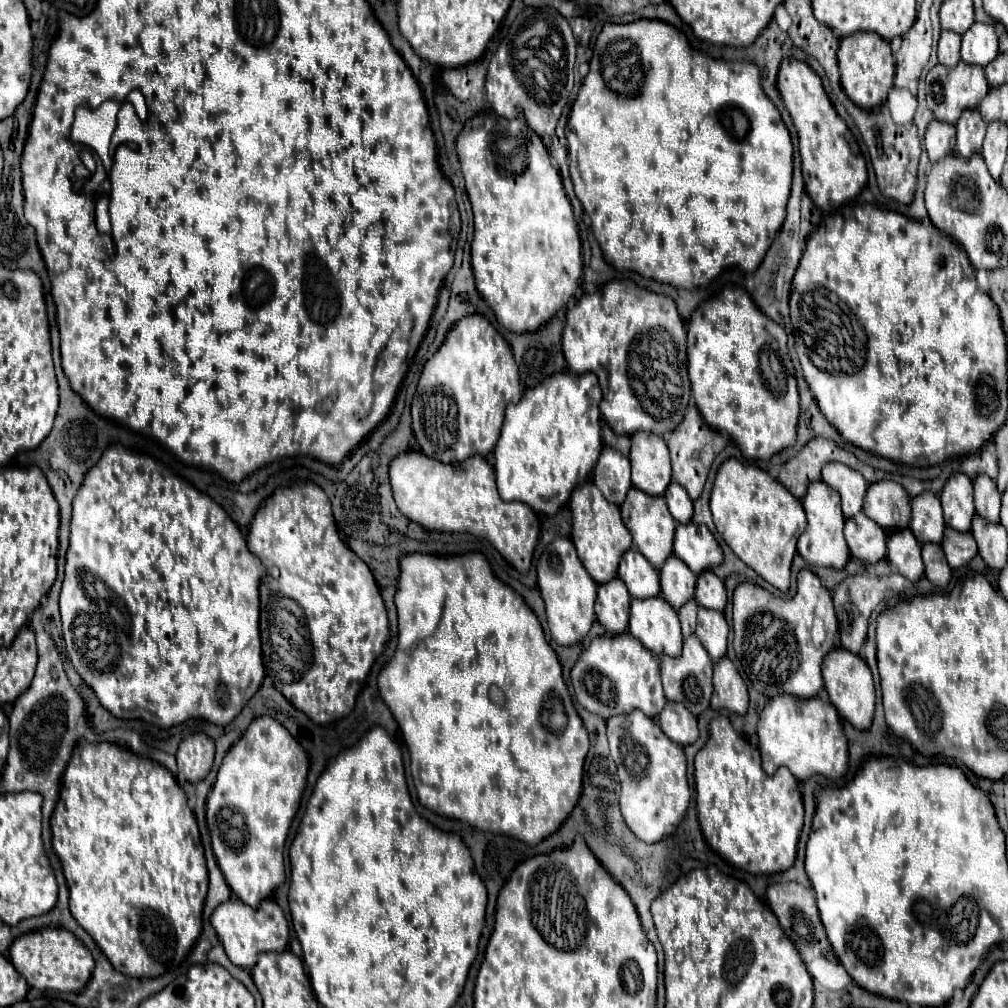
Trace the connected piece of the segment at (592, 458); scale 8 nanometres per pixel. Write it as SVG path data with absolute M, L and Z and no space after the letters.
M554 373L536 387L524 391L522 399L508 405L502 435L494 449L494 471L498 491L506 501L522 501L538 513L554 515L570 497L574 485L588 481L602 451L600 437L600 401L602 389L594 373Z

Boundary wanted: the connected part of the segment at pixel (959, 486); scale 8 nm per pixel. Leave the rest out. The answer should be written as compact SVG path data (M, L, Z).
M954 473L944 483L940 501L942 501L946 525L956 531L970 531L970 521L974 517L972 479L964 473Z

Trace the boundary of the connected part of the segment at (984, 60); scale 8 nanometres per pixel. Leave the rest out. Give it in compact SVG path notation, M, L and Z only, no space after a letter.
M974 23L962 35L962 61L970 65L988 65L998 55L998 35L990 23Z

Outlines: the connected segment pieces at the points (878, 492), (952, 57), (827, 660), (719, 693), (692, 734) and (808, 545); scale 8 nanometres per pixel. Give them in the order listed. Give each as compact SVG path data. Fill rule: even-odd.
M876 481L864 497L864 513L882 529L904 529L910 521L910 497L896 481Z
M942 31L938 41L938 61L946 67L960 61L960 35L954 31Z
M836 647L824 657L822 677L824 687L828 691L828 699L838 709L840 717L852 723L856 729L868 729L874 717L874 681L866 661L844 647Z
M722 657L714 665L714 693L712 693L712 709L728 709L744 715L748 709L748 691L746 683L732 665L728 657Z
M668 701L664 711L658 715L658 725L678 745L690 745L698 739L696 717L684 705Z
M814 481L808 485L808 491L802 497L802 505L804 505L804 511L808 517L808 525L798 539L798 553L810 565L842 569L846 565L850 553L848 553L848 545L846 545L844 533L842 533L844 513L842 513L838 493L832 487L828 487L824 481Z

